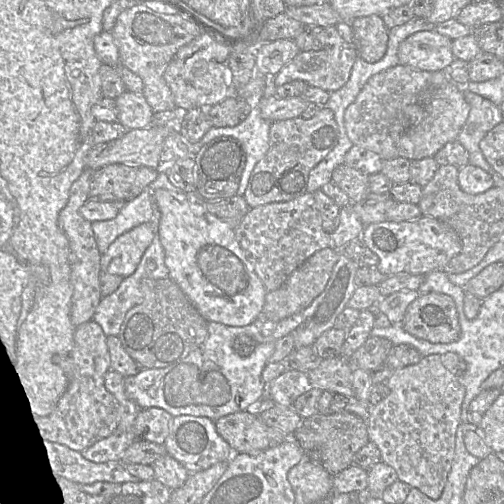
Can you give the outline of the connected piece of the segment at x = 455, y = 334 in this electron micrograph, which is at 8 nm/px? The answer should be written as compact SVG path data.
M430 292L419 295L406 309L403 329L431 343L448 343L460 338L461 328L453 299Z

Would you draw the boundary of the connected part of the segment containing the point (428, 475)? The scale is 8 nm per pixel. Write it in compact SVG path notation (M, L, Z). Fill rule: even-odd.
M431 354L417 364L394 370L388 386L389 394L370 407L367 420L369 441L378 447L381 461L394 468L399 480L437 499L443 491L454 457L456 430L461 422L461 405L465 396L462 377L443 365L440 354Z

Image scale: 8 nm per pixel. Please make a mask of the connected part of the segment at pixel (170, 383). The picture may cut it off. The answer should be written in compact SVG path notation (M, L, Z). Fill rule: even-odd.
M260 315L254 322L244 326L208 322L206 340L186 357L165 368L145 368L133 376L125 377L127 398L141 409L161 408L173 417L189 415L213 421L254 407L266 397L267 384L262 379L262 372L275 350L273 334L262 332L265 320ZM241 334L250 336L258 343L247 357L239 356L233 348L234 339Z

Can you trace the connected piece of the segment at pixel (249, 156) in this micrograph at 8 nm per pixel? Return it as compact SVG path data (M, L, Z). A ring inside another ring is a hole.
M258 100L251 101L254 101L253 108L243 122L234 127L211 127L198 142L191 144L190 156L194 157L206 143L222 136L232 137L241 142L246 155L246 163L237 190L239 196L244 195L255 165L269 149L271 122L261 116Z

